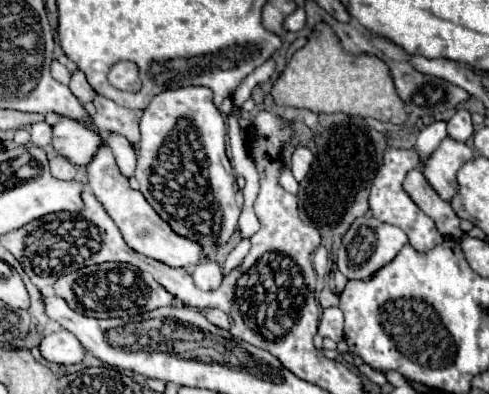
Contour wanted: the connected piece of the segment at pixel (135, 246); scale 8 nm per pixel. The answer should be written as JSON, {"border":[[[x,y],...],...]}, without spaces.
{"border":[[[101,145],[101,149],[97,151],[97,157],[93,157],[93,161],[89,163],[87,173],[89,173],[89,183],[87,185],[89,185],[91,193],[105,207],[107,215],[115,221],[115,225],[119,227],[125,243],[133,251],[137,251],[145,257],[151,257],[155,261],[161,261],[167,267],[191,267],[191,265],[199,265],[199,263],[209,259],[205,255],[203,247],[197,241],[177,235],[171,229],[171,225],[167,221],[163,221],[157,215],[157,211],[147,203],[143,193],[131,189],[129,179],[125,175],[121,175],[117,163],[113,161],[113,153],[109,153],[107,145]]]}

